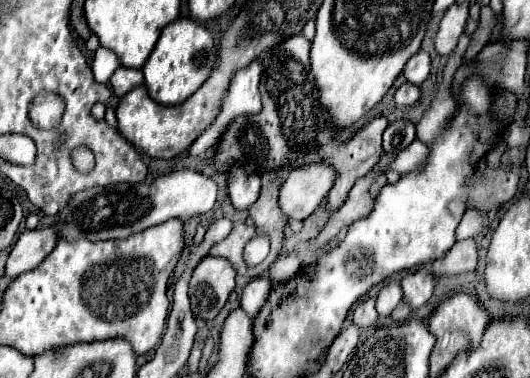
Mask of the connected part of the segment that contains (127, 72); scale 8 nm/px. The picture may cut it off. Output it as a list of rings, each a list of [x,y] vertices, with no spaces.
[[[117,67],[117,71],[111,75],[111,89],[117,97],[127,95],[131,89],[143,85],[143,73],[139,69],[129,67]]]

